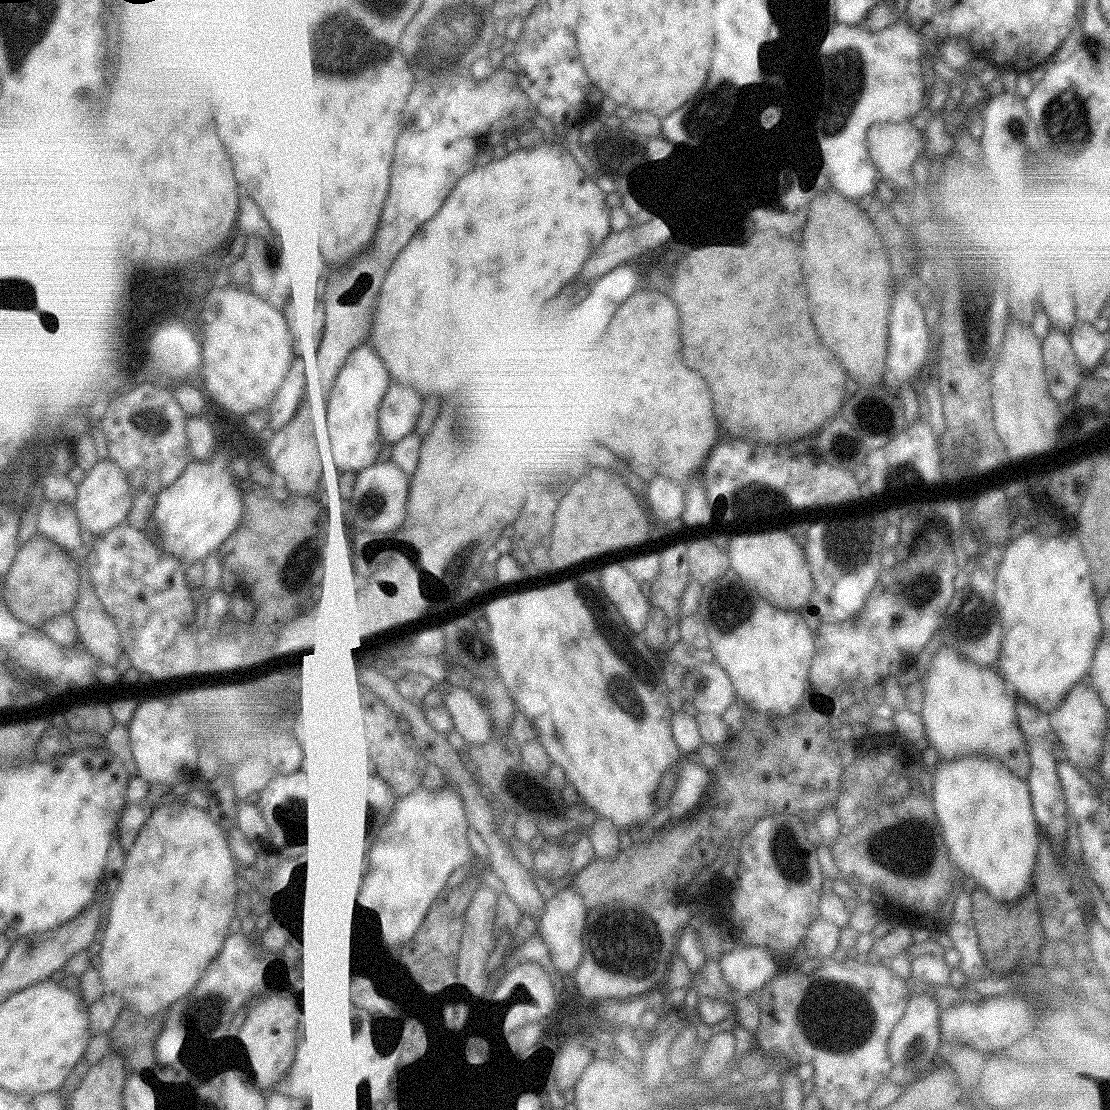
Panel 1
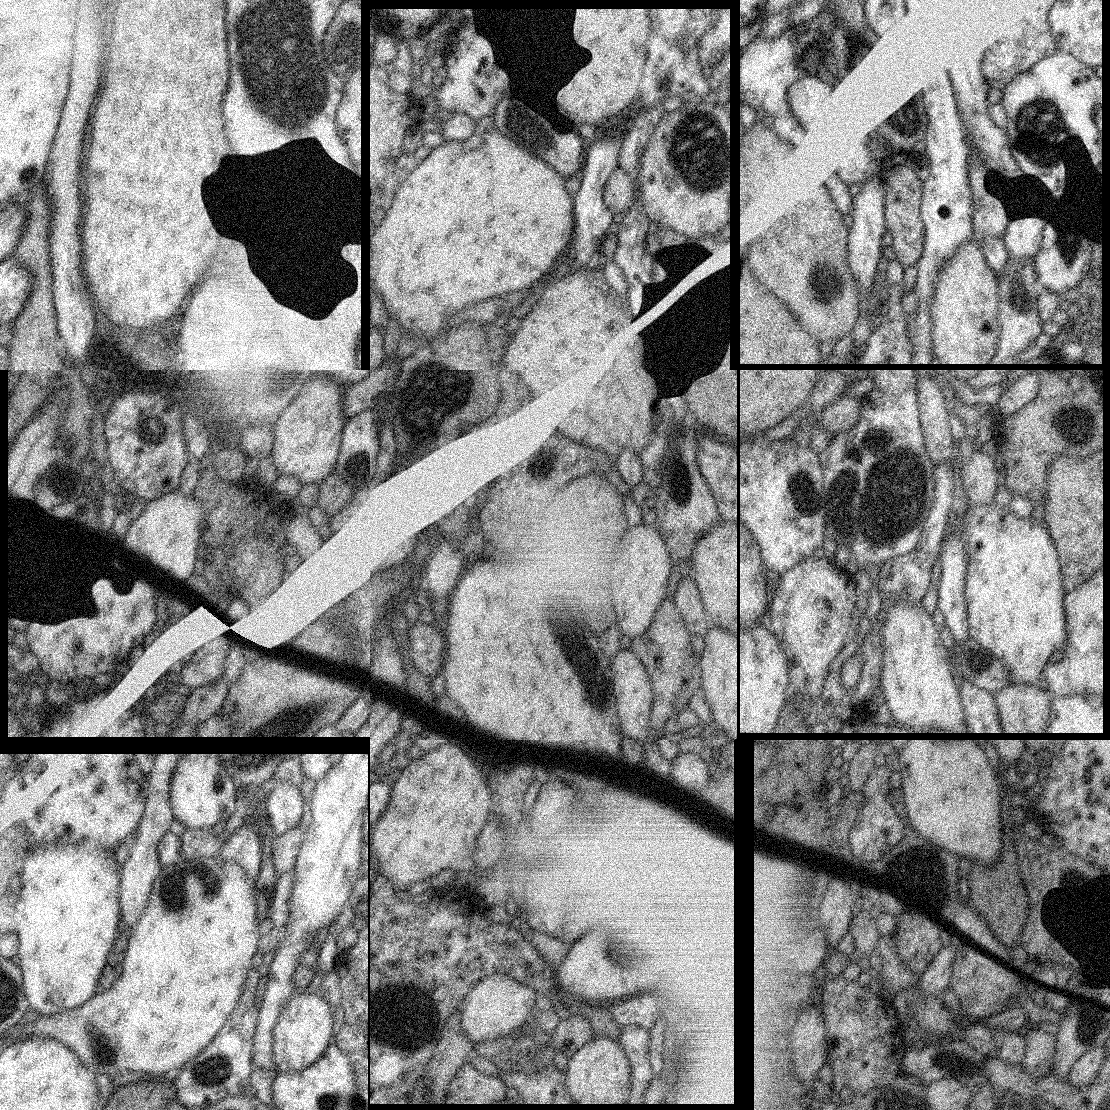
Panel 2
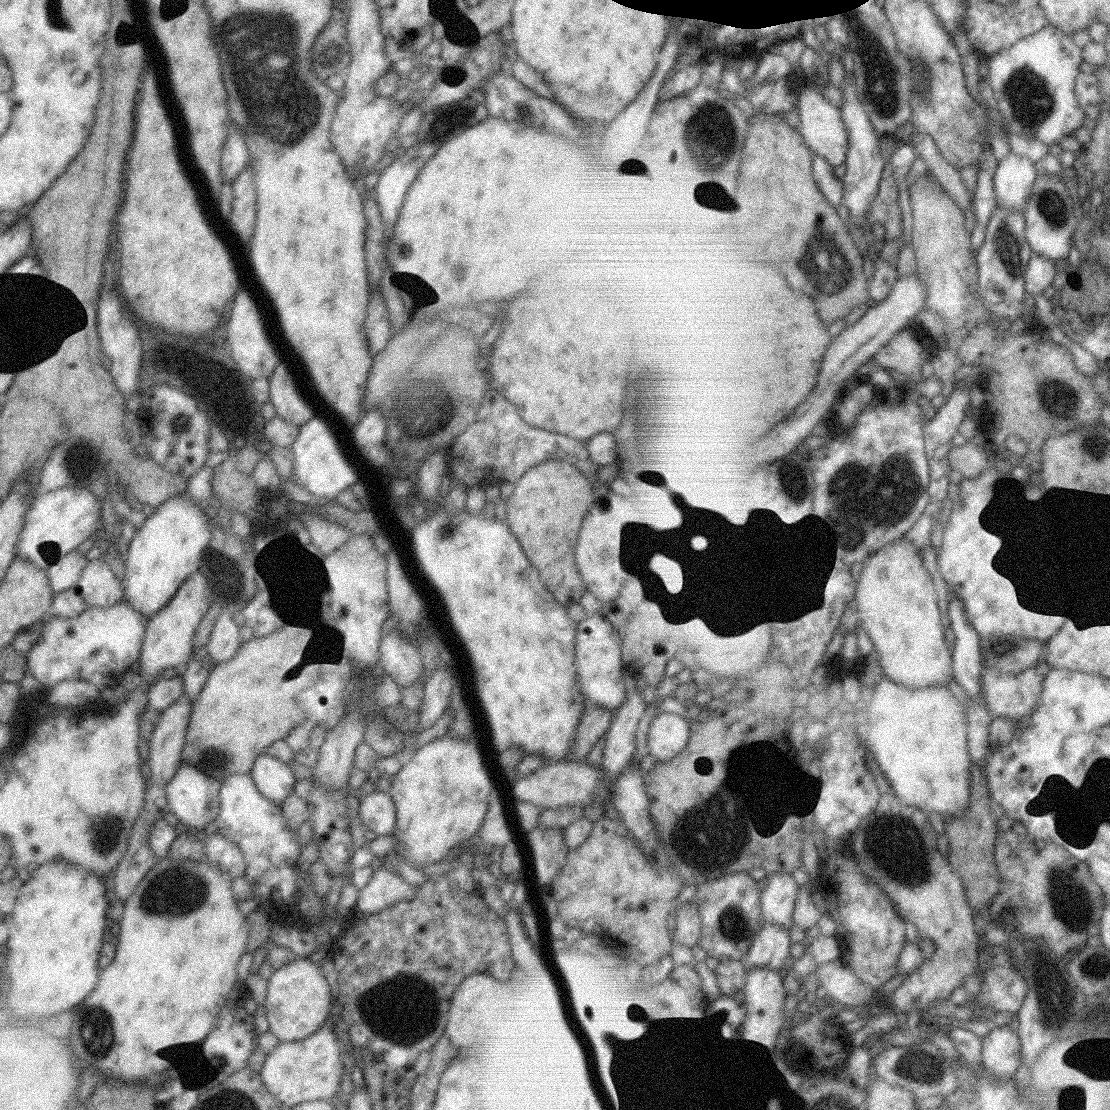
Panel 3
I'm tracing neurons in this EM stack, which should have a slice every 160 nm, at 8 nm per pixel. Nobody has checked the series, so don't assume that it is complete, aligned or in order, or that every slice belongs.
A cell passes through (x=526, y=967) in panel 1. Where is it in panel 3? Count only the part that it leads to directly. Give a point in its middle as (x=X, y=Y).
(x=481, y=1006)

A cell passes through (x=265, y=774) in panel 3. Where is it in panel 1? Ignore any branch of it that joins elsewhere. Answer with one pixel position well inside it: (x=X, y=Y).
(x=250, y=821)

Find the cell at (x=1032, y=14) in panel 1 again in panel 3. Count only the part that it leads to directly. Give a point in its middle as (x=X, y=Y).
(x=991, y=29)

